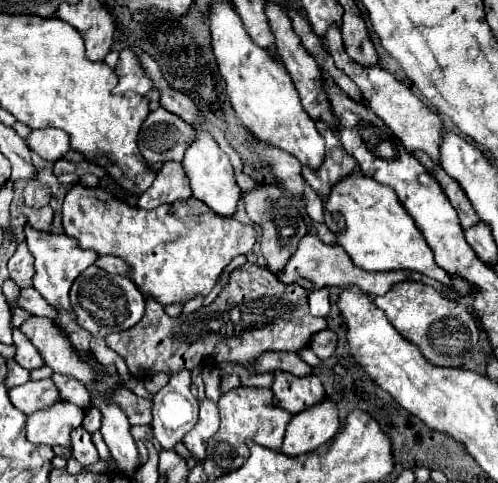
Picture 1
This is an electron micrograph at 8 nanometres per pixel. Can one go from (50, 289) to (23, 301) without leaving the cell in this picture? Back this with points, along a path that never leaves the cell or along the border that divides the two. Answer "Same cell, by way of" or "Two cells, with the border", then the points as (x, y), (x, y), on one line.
Two cells, with the border (33, 287), (36, 288), (36, 290), (47, 300), (48, 304), (51, 304), (51, 307), (57, 309), (57, 318), (53, 319)

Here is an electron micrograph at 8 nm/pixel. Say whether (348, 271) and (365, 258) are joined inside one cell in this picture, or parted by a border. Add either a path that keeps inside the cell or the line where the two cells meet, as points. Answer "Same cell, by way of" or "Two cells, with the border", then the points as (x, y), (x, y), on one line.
Two cells, with the border (337, 243), (344, 248), (350, 255), (350, 258), (360, 268), (368, 272), (392, 270), (411, 270), (414, 272)

